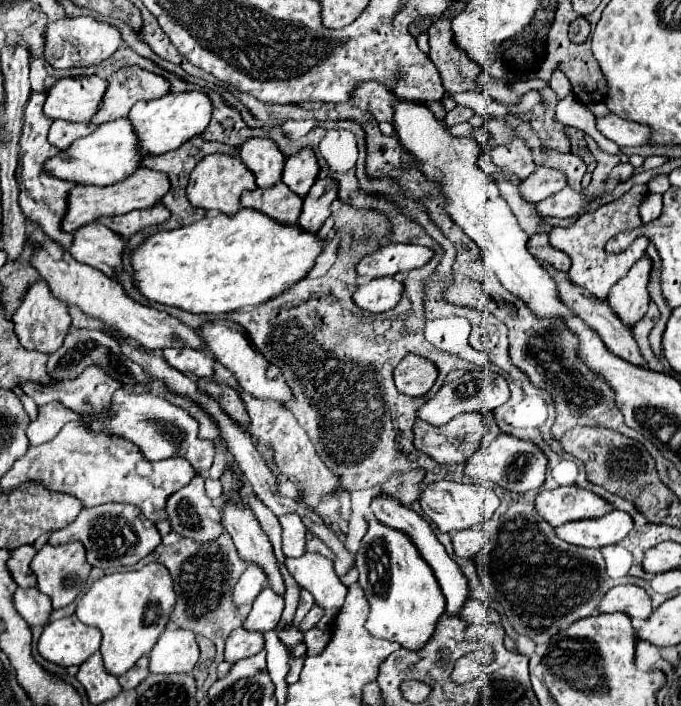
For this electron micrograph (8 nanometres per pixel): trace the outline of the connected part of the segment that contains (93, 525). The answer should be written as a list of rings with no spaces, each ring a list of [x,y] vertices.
[[[103,504],[95,508],[85,508],[71,526],[51,534],[51,544],[81,540],[87,548],[87,560],[99,568],[117,568],[117,566],[135,566],[141,558],[151,554],[161,544],[161,534],[157,526],[147,520],[139,508],[129,504]]]

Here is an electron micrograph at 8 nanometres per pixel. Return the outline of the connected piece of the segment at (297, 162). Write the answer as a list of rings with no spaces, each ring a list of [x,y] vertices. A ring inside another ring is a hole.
[[[307,146],[303,150],[299,150],[297,154],[291,154],[285,160],[285,168],[283,168],[283,182],[295,190],[295,194],[305,196],[309,192],[309,188],[313,186],[315,178],[319,174],[319,164],[315,158],[315,152]]]

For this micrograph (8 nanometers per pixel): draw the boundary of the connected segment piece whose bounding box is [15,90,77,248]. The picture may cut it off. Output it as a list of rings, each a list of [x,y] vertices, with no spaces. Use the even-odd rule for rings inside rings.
[[[43,90],[41,92],[31,92],[31,98],[29,98],[29,102],[25,106],[23,134],[21,134],[21,140],[19,140],[19,164],[17,164],[17,172],[15,172],[17,184],[19,184],[19,204],[21,204],[21,210],[25,214],[25,218],[27,218],[27,222],[37,224],[59,246],[71,248],[75,238],[73,238],[71,232],[63,230],[61,222],[63,222],[63,216],[67,214],[69,192],[75,188],[77,182],[73,182],[73,180],[59,180],[59,178],[51,176],[45,170],[45,162],[51,156],[57,156],[61,152],[59,148],[55,148],[47,140],[47,132],[49,132],[49,126],[53,124],[53,120],[43,114],[45,98],[47,98],[47,94]]]

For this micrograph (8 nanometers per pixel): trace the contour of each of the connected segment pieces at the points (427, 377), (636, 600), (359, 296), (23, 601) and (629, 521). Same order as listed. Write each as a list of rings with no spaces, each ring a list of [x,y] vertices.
[[[415,354],[405,356],[393,372],[399,392],[407,396],[425,396],[433,388],[437,374],[439,370],[431,360]]]
[[[635,584],[615,586],[603,596],[599,604],[599,612],[625,612],[631,618],[645,620],[653,612],[651,596],[645,588]]]
[[[375,278],[367,284],[361,284],[353,296],[355,304],[367,312],[389,312],[403,298],[403,282],[395,278]]]
[[[19,588],[13,596],[13,604],[29,626],[45,626],[53,612],[51,598],[39,588]]]
[[[615,510],[601,518],[567,522],[559,526],[557,532],[569,544],[579,544],[585,548],[603,548],[621,542],[633,528],[635,528],[633,518],[627,512]]]

